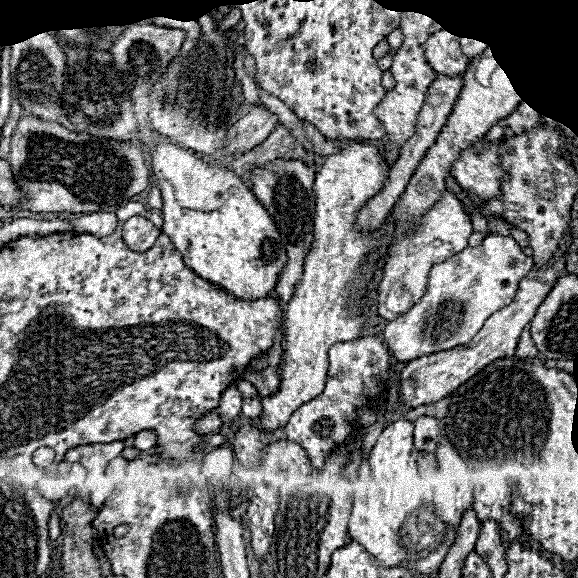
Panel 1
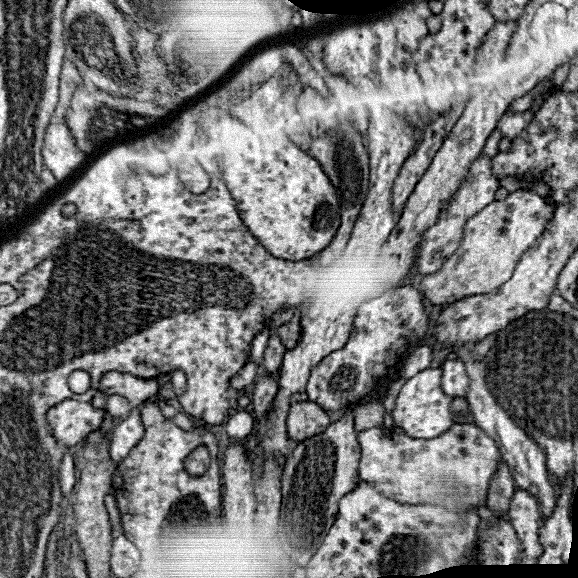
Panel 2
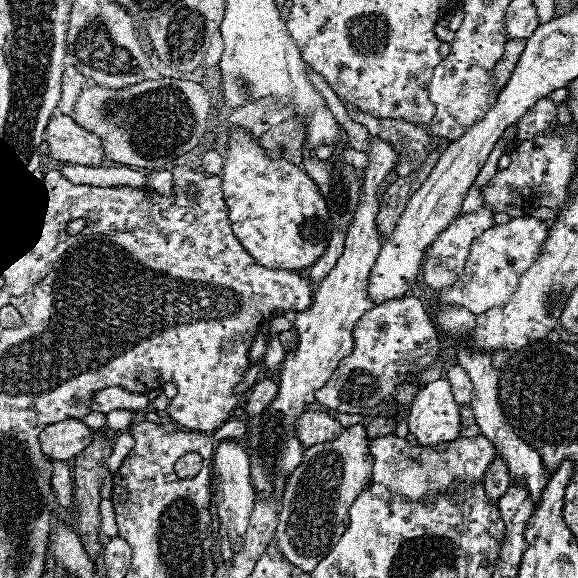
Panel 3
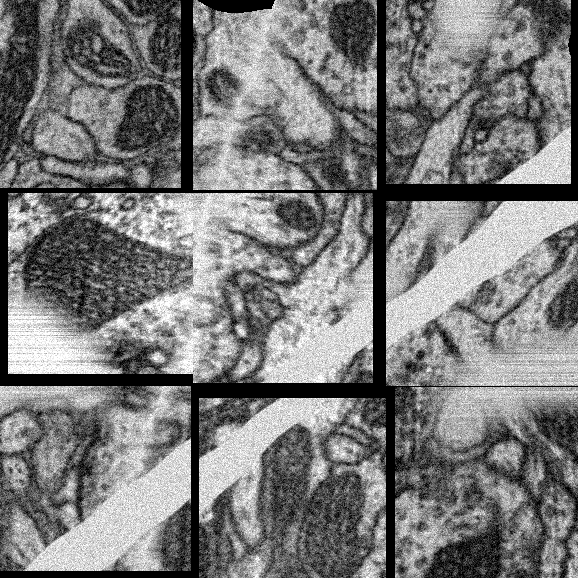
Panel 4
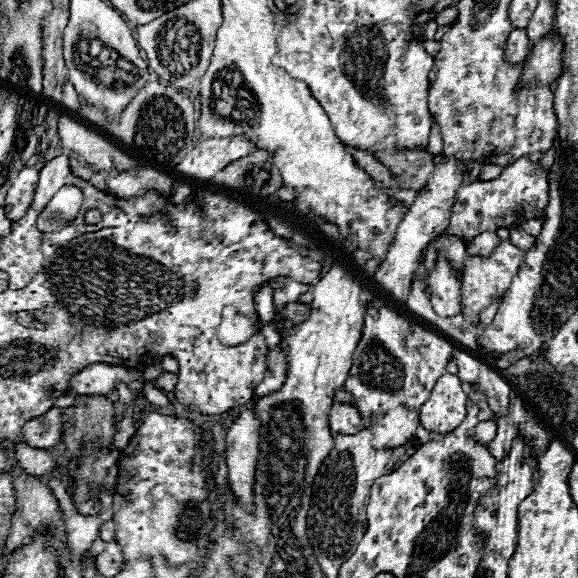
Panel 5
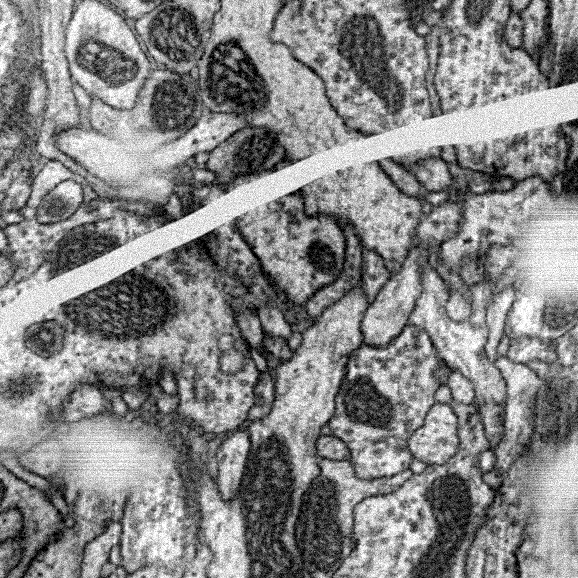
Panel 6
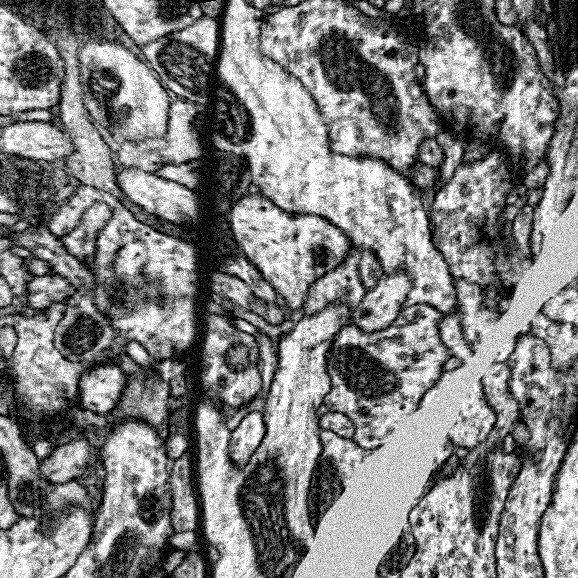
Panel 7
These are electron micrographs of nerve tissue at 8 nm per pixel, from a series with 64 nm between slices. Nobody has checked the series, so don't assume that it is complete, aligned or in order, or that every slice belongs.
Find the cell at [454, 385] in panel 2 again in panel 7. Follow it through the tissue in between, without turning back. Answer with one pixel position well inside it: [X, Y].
[481, 325]

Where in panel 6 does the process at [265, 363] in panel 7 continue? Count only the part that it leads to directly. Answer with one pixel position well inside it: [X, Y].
[265, 390]

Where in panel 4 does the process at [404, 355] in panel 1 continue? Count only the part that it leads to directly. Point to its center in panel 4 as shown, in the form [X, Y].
[515, 272]

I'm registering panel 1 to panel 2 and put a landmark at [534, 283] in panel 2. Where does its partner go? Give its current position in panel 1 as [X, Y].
[504, 333]

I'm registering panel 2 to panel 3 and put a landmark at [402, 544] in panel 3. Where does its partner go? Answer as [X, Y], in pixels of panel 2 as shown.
[393, 536]

